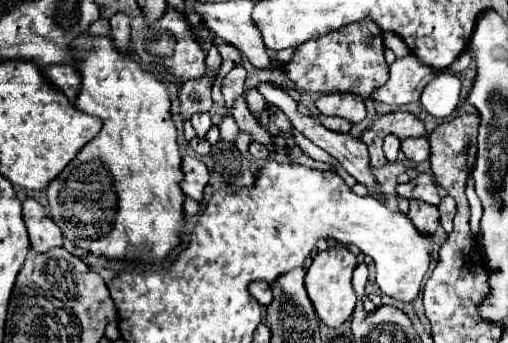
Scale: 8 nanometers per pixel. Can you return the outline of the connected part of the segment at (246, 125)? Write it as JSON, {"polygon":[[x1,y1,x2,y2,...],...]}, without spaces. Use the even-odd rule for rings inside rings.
{"polygon":[[240,95,240,97,236,97,236,101,234,101,234,105,232,105,232,117,234,117,234,121,238,123,238,127,240,127,240,131,246,131,246,133,250,133,252,135,252,139,254,141,258,141,258,143,264,143,268,149,272,149,272,143,274,143,274,139,260,127,260,123,256,121,256,117,248,111,248,107,246,107,246,101,244,101,244,97]]}

